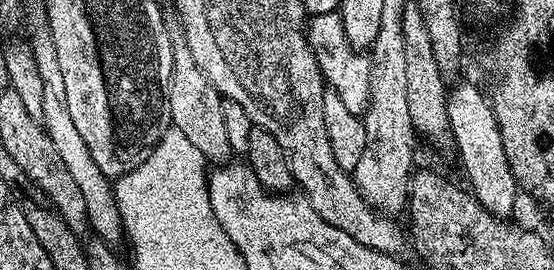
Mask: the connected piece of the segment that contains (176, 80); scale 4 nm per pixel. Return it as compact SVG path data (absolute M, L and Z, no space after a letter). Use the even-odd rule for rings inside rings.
M182 36L173 37L172 40L172 71L168 99L172 126L182 132L182 136L188 137L190 144L194 144L198 152L202 152L204 159L212 164L224 164L233 157L222 116L224 98L214 88L214 84L210 84L206 72L198 68L198 60L194 60L194 55Z

